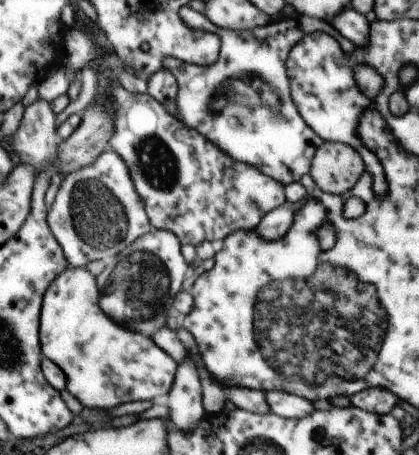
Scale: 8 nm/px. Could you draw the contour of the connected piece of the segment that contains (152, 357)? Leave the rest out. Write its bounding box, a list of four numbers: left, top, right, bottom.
[39,266,178,408]

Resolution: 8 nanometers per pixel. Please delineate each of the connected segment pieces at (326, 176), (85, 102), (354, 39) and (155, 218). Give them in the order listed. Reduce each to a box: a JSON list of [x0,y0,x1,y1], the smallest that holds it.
[[309,141,365,195],[55,65,98,130],[330,8,370,49],[103,86,285,247]]

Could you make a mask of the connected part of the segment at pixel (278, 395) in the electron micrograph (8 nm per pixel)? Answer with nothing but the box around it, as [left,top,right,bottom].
[264,391,315,419]

